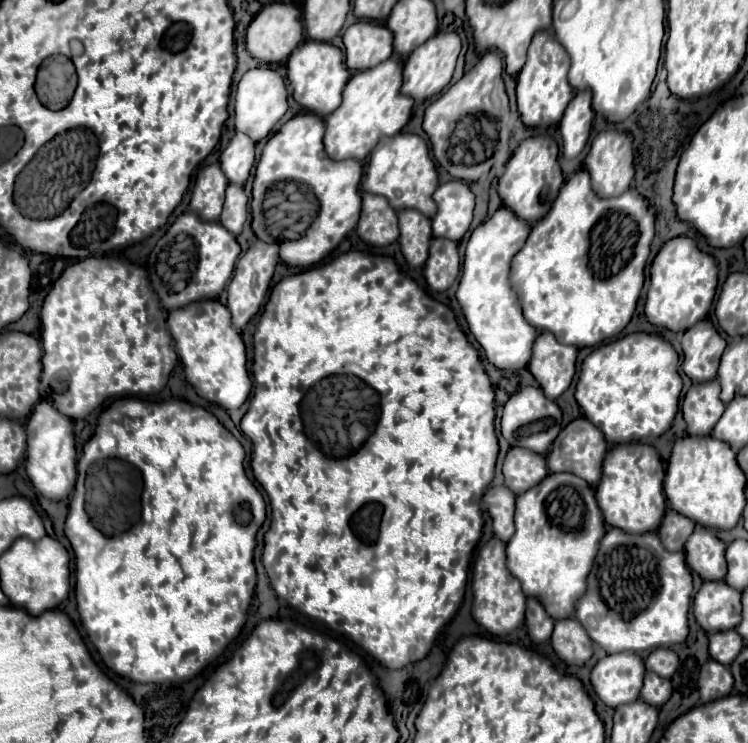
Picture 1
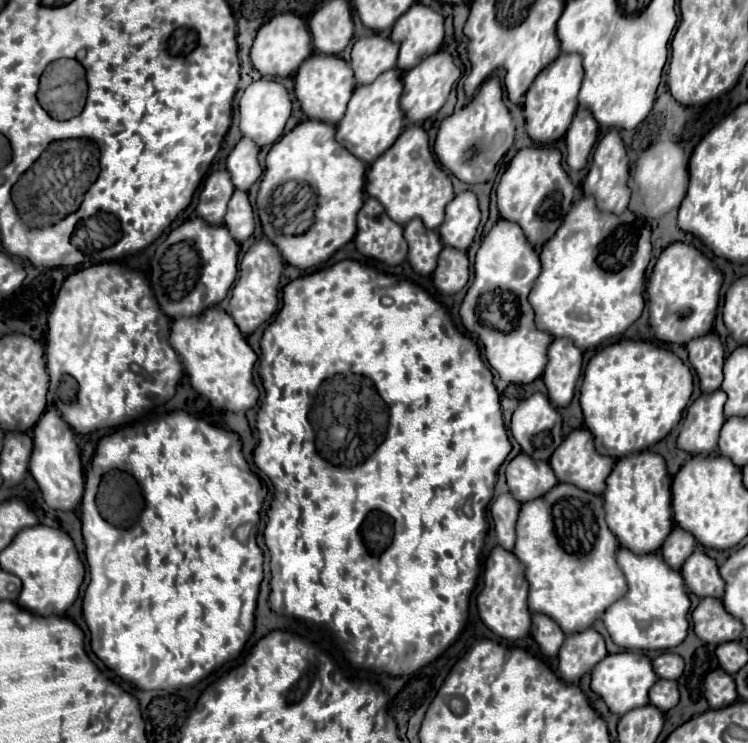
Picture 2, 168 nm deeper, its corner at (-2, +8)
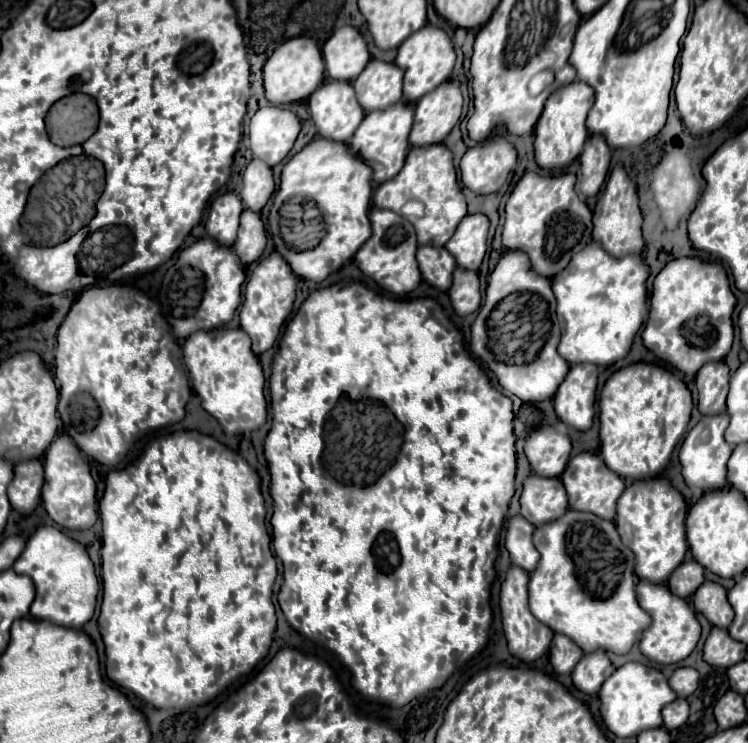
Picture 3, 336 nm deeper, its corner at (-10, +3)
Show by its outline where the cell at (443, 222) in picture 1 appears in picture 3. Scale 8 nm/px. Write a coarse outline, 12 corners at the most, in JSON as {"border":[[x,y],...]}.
{"border":[[468,214],[446,248],[456,264],[480,270],[488,218]]}

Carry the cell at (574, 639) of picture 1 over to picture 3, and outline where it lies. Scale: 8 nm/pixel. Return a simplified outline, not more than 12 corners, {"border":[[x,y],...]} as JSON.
{"border":[[606,652],[584,654],[572,672],[574,686],[598,694],[614,672]]}

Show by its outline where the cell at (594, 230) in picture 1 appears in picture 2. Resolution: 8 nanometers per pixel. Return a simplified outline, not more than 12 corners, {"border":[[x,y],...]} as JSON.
{"border":[[582,197],[540,249],[538,327],[582,351],[642,315],[650,225]]}

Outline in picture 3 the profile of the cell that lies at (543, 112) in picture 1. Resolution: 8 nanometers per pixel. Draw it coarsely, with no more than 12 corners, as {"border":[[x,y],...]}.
{"border":[[558,88],[534,130],[536,164],[564,170],[588,138],[594,90]]}

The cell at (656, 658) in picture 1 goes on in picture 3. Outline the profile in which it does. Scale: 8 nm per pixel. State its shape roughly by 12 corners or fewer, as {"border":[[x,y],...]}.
{"border":[[678,668],[668,682],[680,698],[698,688],[694,668]]}

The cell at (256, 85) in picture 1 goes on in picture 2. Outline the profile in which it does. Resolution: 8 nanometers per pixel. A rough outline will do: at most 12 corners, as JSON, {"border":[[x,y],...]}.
{"border":[[276,79],[250,83],[240,99],[240,131],[272,145],[290,117]]}

